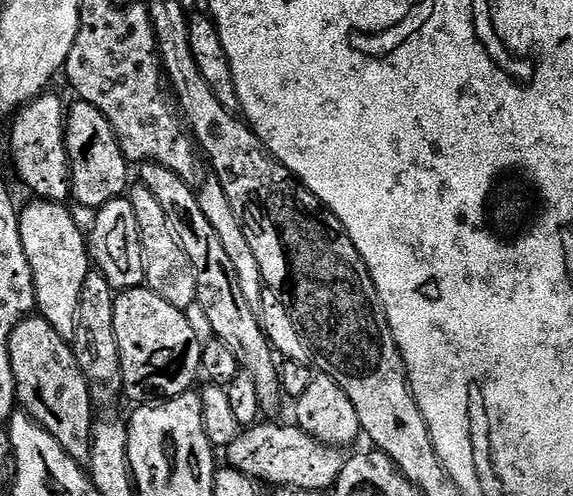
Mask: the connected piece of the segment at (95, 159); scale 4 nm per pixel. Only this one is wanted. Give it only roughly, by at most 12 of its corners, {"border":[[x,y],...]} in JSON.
{"border":[[90,103],[67,106],[70,197],[95,211],[129,192],[130,163]]}

